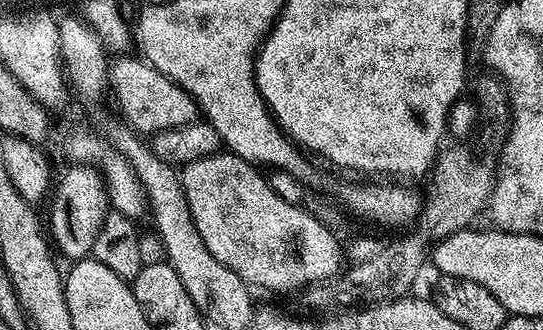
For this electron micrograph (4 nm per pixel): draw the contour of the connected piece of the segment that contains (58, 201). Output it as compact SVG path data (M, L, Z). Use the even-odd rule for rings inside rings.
M72 164L67 168L69 170L61 176L60 183L57 186L55 183L54 193L50 198L50 203L52 202L52 232L50 228L50 238L57 251L60 249L66 257L72 258L71 260L79 260L91 255L94 248L94 236L98 236L98 232L104 223L104 217L110 213L108 187L104 185L104 177L95 166L78 166Z

